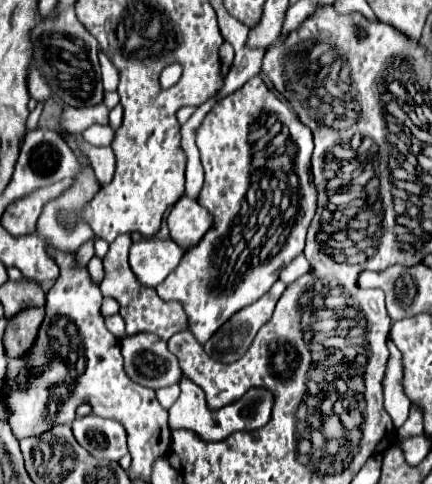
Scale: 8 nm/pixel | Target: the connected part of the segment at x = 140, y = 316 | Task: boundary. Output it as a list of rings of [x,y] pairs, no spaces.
[[[129,233],[117,237],[111,245],[107,255],[103,257],[103,267],[105,267],[105,277],[101,281],[101,291],[107,297],[113,297],[119,301],[121,305],[121,317],[127,325],[127,335],[135,335],[135,333],[155,333],[159,335],[163,341],[167,341],[171,335],[175,335],[177,331],[183,331],[189,327],[187,315],[183,311],[183,305],[179,301],[163,301],[157,291],[153,287],[145,287],[137,281],[134,273],[131,271],[128,254],[132,245],[132,239]]]

